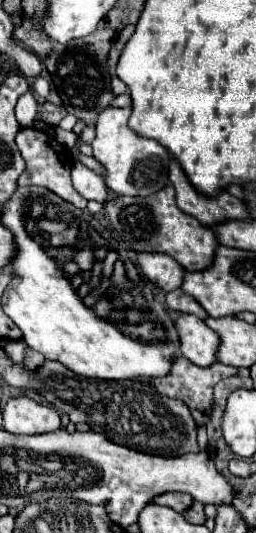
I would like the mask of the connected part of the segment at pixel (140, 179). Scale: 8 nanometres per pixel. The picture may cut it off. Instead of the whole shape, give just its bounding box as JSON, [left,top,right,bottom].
[92,106,168,196]

